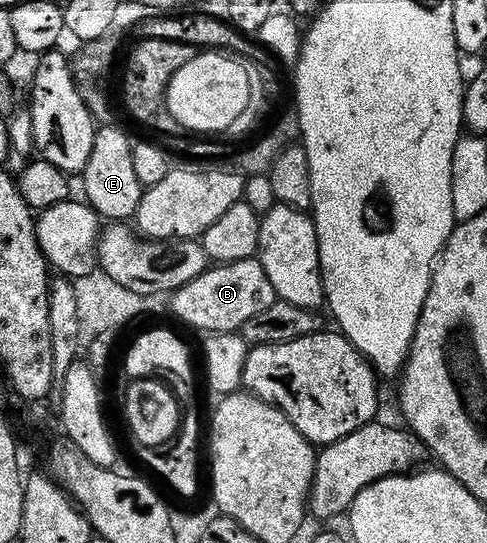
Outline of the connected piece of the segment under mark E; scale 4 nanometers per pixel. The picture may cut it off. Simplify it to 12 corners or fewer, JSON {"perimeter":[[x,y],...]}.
{"perimeter":[[114,123],[94,130],[82,168],[99,218],[133,218],[144,192],[134,145]]}

